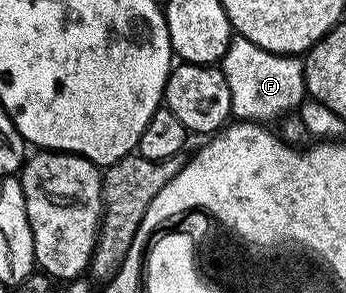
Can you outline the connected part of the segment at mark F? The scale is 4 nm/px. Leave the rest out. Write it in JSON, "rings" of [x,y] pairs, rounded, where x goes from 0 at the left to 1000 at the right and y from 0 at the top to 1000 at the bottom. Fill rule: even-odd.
{"rings":[[[679,119],[647,181],[639,232],[668,314],[671,396],[699,416],[803,410],[855,375],[884,334],[882,218],[867,191],[789,184]]]}

